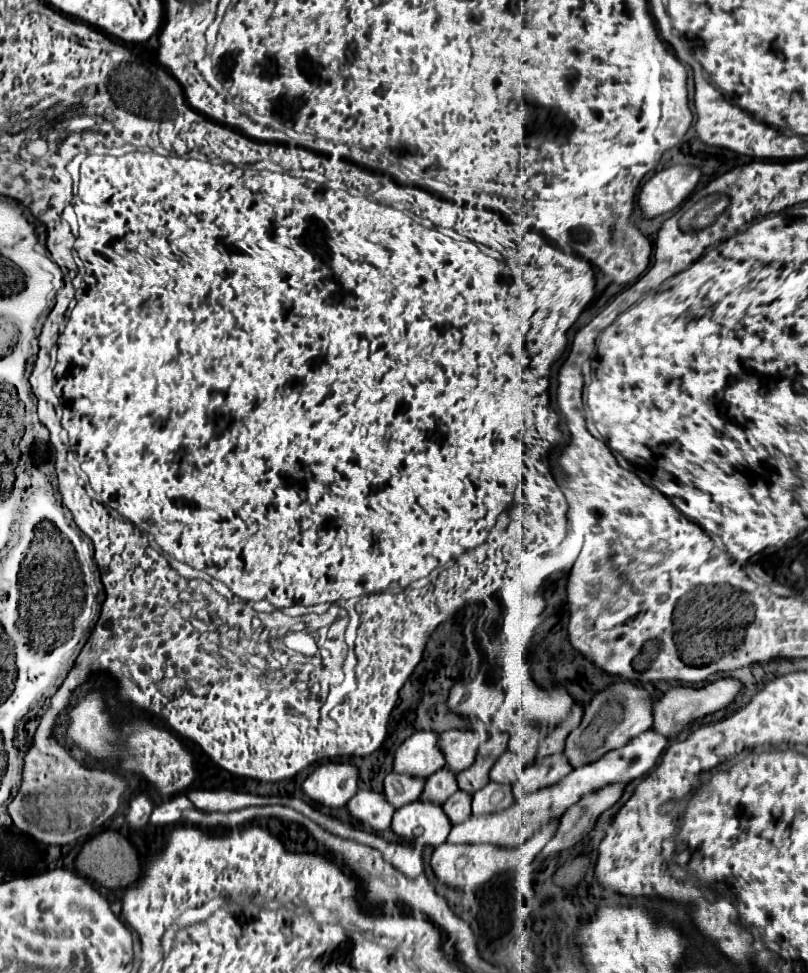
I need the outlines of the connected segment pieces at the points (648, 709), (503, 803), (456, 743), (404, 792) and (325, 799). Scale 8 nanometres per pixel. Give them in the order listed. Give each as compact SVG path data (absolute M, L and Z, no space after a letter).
M614 683L606 691L598 693L592 703L584 709L582 721L578 727L570 731L566 737L564 755L568 763L576 769L588 763L598 761L604 753L612 749L626 747L634 737L652 727L652 699L650 695L636 683Z
M492 785L476 791L472 797L472 815L488 815L508 809L514 803L512 785Z
M446 731L438 735L438 747L444 753L446 769L460 773L472 765L476 759L476 749L480 747L484 735L480 731Z
M388 773L384 779L384 797L394 809L400 809L400 807L416 801L422 793L422 787L424 787L424 781L420 781L420 779Z
M328 761L314 769L302 783L302 791L322 807L344 807L358 791L358 769L350 763Z

